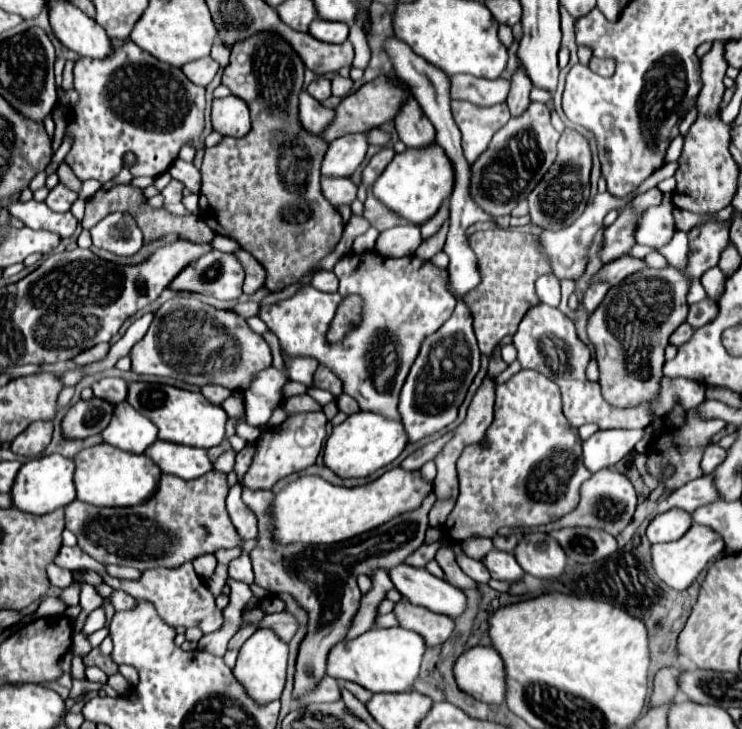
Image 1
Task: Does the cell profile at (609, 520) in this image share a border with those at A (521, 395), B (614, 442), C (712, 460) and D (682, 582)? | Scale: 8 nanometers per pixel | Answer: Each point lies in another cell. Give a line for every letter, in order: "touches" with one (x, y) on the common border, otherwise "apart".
A: touches (571, 509)
B: touches (603, 469)
C: apart
D: apart

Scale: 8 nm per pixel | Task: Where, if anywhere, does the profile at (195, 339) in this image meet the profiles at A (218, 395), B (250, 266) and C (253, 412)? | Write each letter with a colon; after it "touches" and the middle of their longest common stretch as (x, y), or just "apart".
A: touches (218, 385)
B: apart
C: touches (254, 377)

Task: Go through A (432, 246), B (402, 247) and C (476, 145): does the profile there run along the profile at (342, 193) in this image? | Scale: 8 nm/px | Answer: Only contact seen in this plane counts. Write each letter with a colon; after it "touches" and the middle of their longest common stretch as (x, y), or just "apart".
A: apart
B: apart
C: apart

